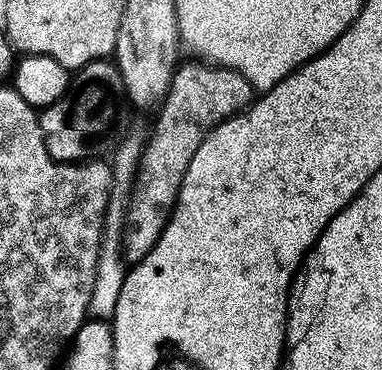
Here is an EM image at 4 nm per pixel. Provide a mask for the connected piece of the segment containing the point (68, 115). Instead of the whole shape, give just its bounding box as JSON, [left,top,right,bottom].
[39,58,131,163]

